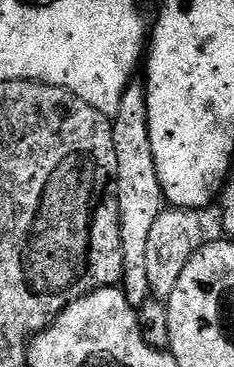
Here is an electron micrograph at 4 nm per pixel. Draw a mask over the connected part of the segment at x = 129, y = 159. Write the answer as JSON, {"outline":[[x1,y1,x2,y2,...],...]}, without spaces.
{"outline":[[144,81,130,82,123,92,119,112,111,120,115,136,115,160,119,160,115,187,119,204,119,240,123,244,123,276,119,286,125,291,127,304,134,308,142,306,151,296,147,284,147,240,165,202,165,194,155,172,155,152,151,152,146,89]]}

